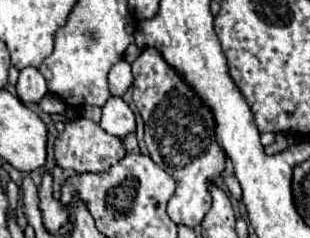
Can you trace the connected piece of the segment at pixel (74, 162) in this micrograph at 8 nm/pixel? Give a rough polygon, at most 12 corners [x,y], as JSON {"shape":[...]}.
{"shape":[[88,118],[66,122],[54,164],[102,174],[126,156],[122,138]]}

